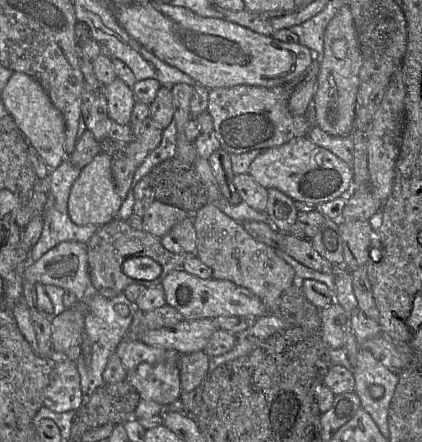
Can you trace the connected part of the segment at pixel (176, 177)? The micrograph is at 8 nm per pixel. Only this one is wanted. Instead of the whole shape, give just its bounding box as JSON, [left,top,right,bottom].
[150,157,208,214]

